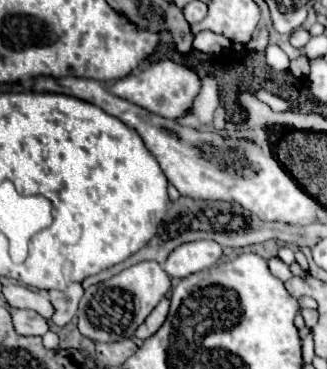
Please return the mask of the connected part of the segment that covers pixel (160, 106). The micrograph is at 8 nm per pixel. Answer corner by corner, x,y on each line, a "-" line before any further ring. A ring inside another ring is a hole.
159,61
159,63
149,65
139,75
129,75
127,79
117,81
111,87
111,93
121,99
127,99
139,107
145,107
149,113
155,113
155,115
161,115
167,119
177,119
189,109
189,105
195,99
195,95
199,93
199,89
201,89
201,81
199,81
197,73
193,73
189,67
183,67
173,61

